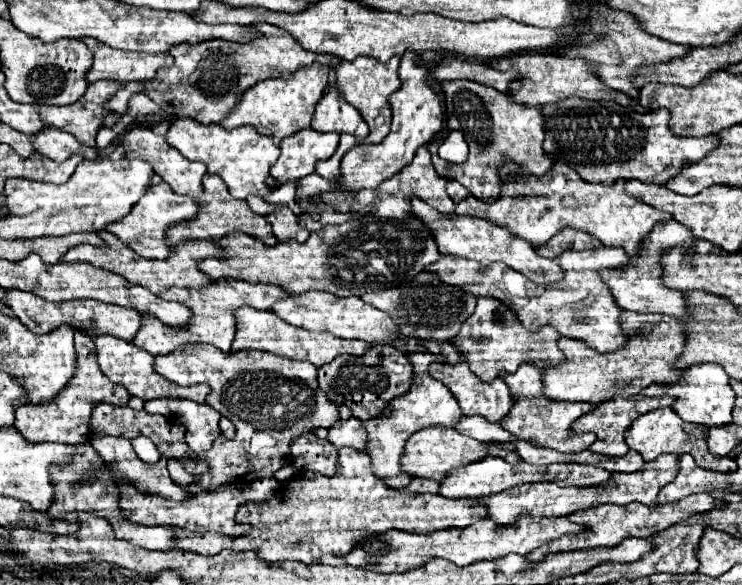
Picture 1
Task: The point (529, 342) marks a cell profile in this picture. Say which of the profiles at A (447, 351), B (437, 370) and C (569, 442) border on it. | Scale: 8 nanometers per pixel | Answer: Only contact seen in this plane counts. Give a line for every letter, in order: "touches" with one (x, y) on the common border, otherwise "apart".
A: touches (455, 349)
B: touches (477, 375)
C: touches (518, 367)

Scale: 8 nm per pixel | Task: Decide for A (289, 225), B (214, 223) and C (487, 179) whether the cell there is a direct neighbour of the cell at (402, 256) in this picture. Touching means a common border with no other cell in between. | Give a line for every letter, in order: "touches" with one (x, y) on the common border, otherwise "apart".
A: touches (295, 241)
B: touches (248, 235)
C: apart

